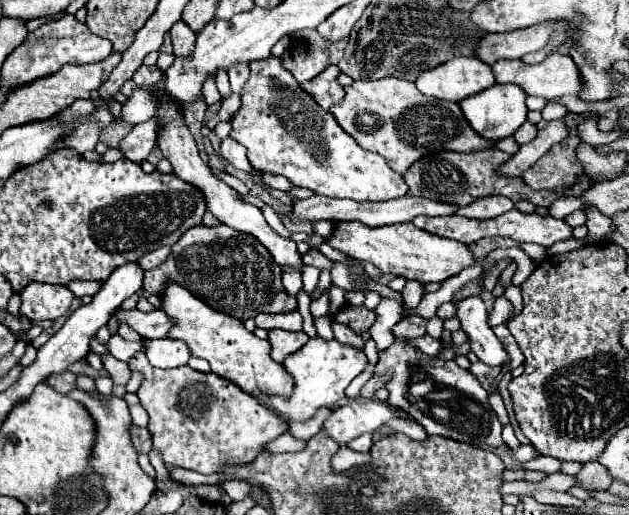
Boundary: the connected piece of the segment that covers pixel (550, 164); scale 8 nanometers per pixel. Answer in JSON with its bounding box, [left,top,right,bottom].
[523,113,583,189]

